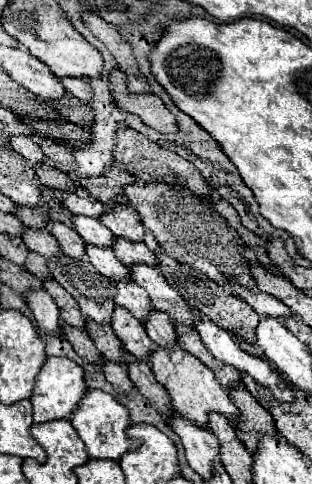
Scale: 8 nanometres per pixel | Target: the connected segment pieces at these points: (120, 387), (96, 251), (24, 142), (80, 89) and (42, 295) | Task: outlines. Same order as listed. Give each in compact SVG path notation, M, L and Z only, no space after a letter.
M104 360L102 372L104 372L106 380L108 380L118 392L130 392L130 390L134 388L134 384L132 384L132 380L128 380L128 372L126 372L126 368L124 368L122 364Z
M86 244L86 254L92 262L92 266L106 278L110 280L122 280L122 278L130 278L128 276L128 268L122 266L114 256L112 256L112 250L110 248L104 248L104 246L92 246L92 244Z
M10 136L8 138L8 146L14 150L14 152L20 152L26 160L32 160L34 164L40 164L44 162L44 154L42 154L42 148L38 144L34 144L30 138L26 136Z
M62 78L60 82L62 82L62 86L64 86L66 92L70 92L72 96L76 96L80 100L88 100L88 96L92 96L90 84L84 82L82 78Z
M28 290L24 294L24 302L34 314L34 320L38 322L38 328L42 332L54 332L60 334L60 312L56 308L56 302L48 296L44 290Z

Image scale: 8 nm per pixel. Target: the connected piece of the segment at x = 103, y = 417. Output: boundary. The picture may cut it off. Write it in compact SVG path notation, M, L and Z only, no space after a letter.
M90 390L84 400L80 402L80 408L70 418L72 426L78 428L78 434L86 446L86 452L90 458L96 460L120 460L122 454L132 452L140 448L140 440L126 436L126 428L130 426L130 412L126 406L114 400L112 394L106 394L102 390Z

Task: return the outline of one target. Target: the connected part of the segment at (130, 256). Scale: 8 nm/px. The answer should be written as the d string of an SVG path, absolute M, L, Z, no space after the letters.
M114 236L112 250L114 250L114 256L122 264L134 264L134 262L144 262L150 266L156 264L156 254L152 250L148 250L148 246L144 242L130 242L130 240Z

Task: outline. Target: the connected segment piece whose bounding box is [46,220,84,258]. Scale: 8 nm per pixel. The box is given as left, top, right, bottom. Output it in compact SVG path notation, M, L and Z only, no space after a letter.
M46 222L46 230L58 240L60 244L60 250L68 256L84 256L84 240L80 240L78 232L66 224L60 224L60 222Z

